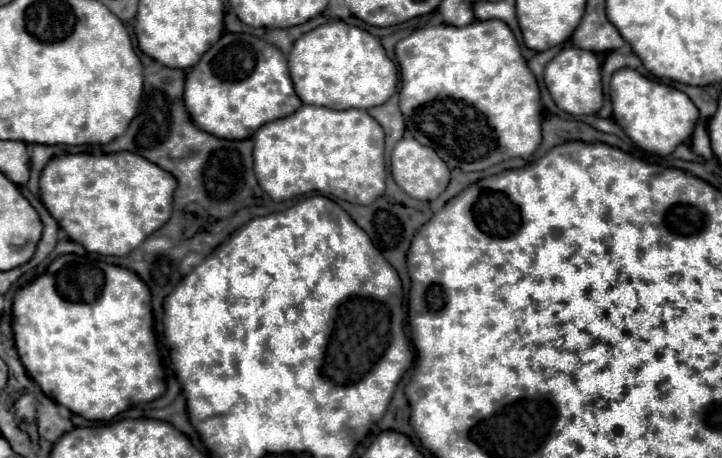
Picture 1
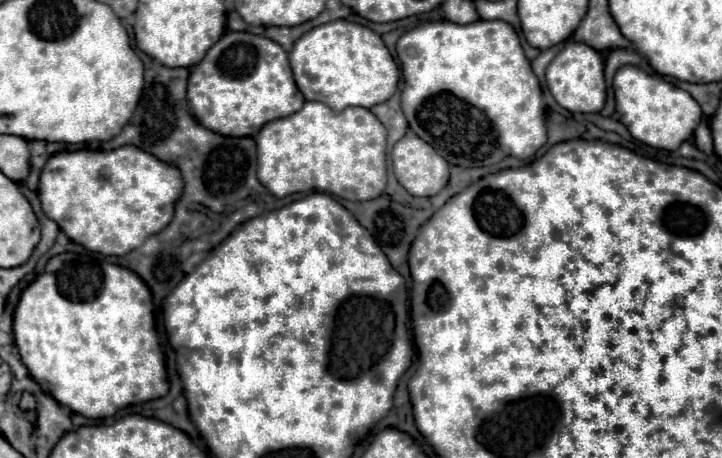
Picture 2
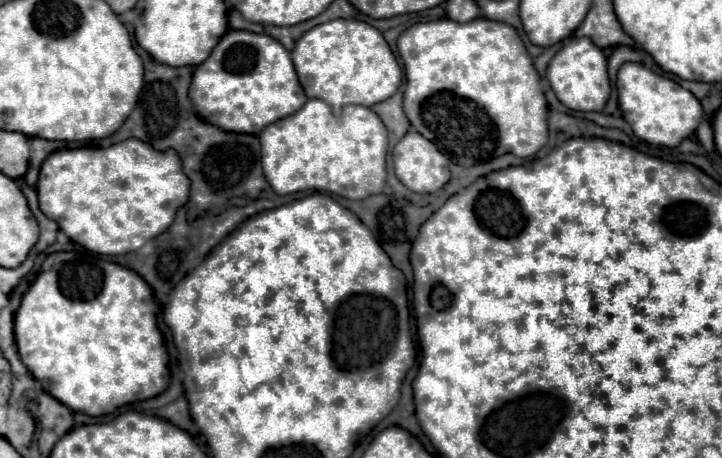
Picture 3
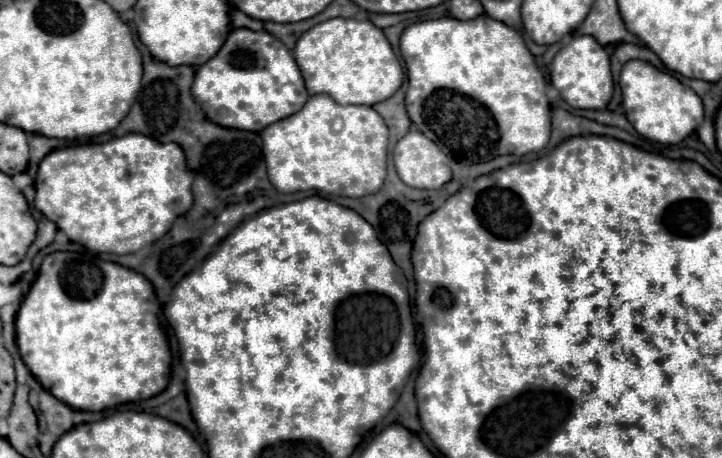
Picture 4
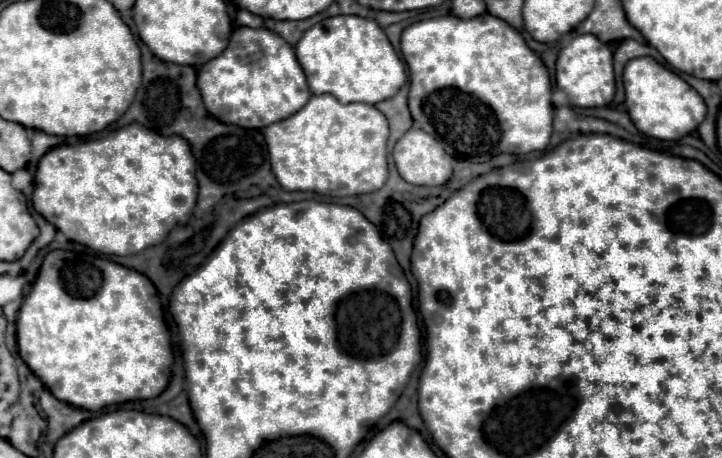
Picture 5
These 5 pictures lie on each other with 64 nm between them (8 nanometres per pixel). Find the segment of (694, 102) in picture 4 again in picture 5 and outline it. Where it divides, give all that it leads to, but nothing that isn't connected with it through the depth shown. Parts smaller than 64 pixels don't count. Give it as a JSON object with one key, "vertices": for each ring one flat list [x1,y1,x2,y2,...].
{"vertices":[[650,56,634,58,624,68,624,90,626,90,626,110,636,124,636,128,648,136,660,140,680,140,682,136,694,132,706,116,706,104,702,96,676,72,668,70,664,64]]}

